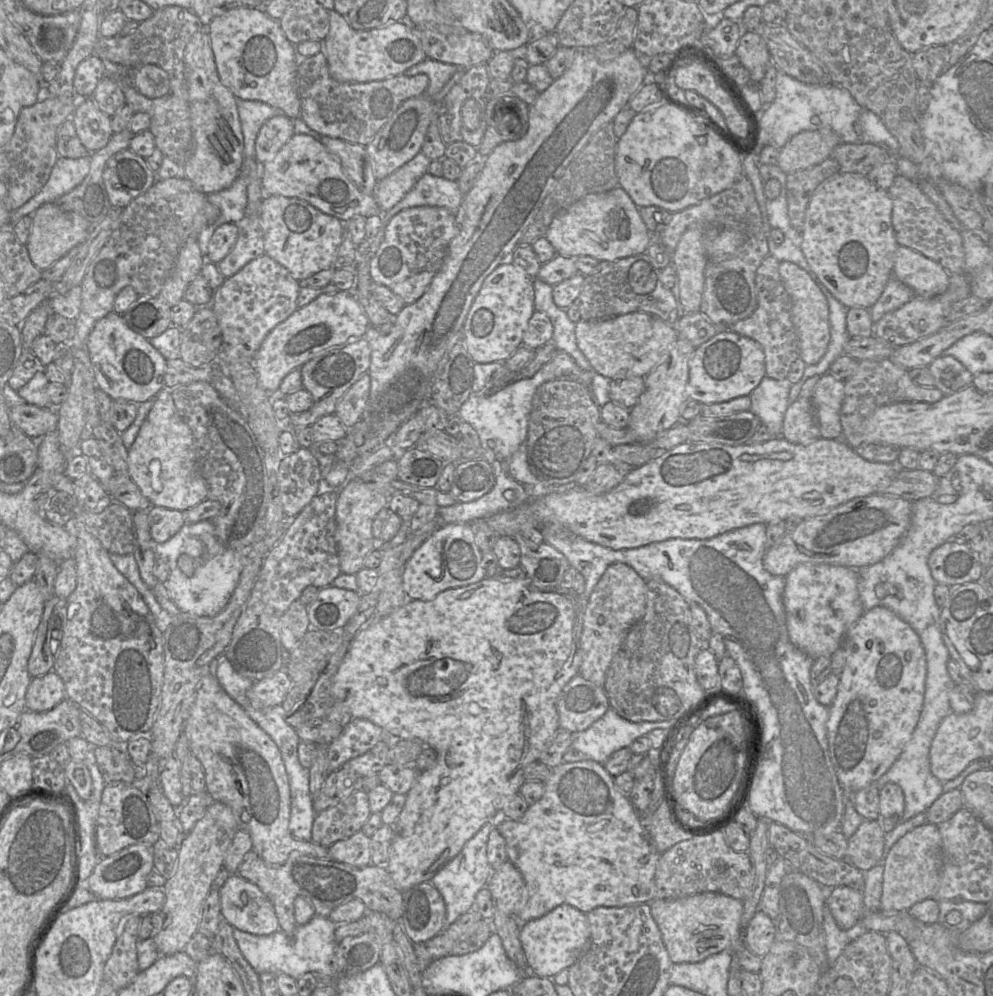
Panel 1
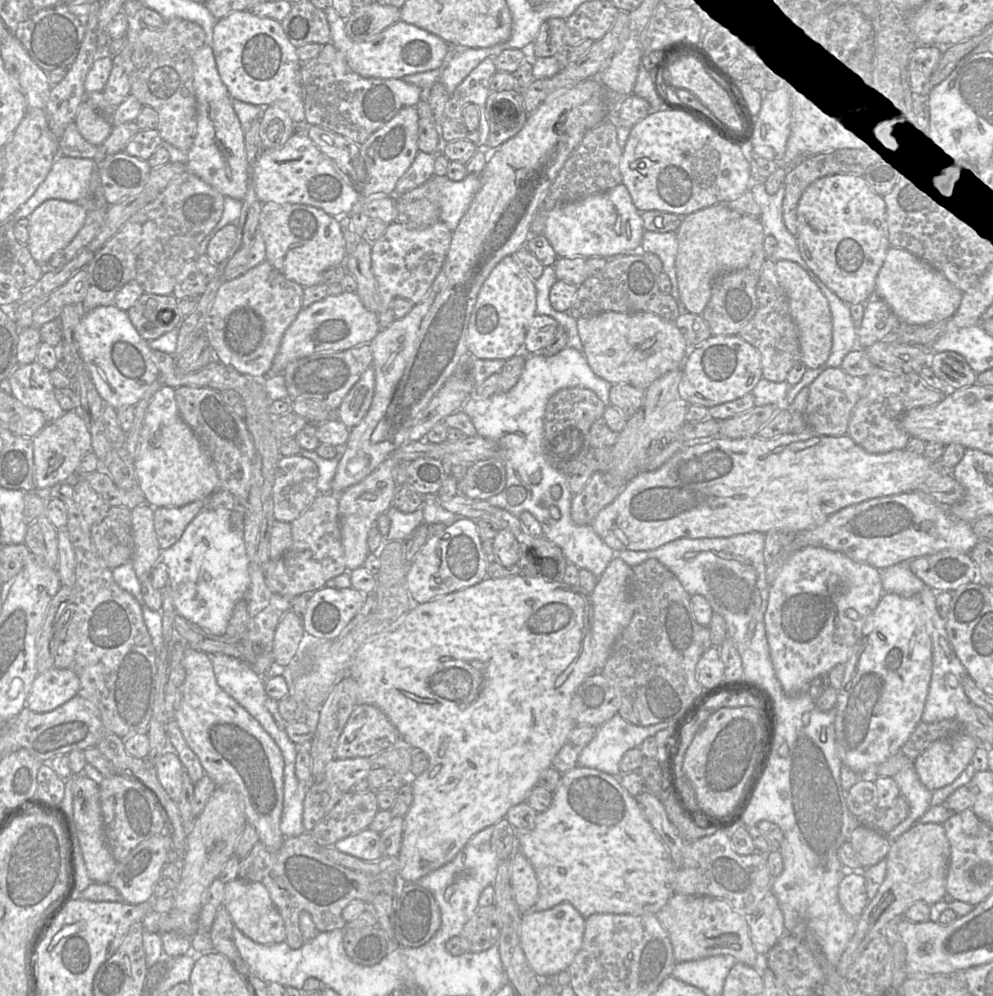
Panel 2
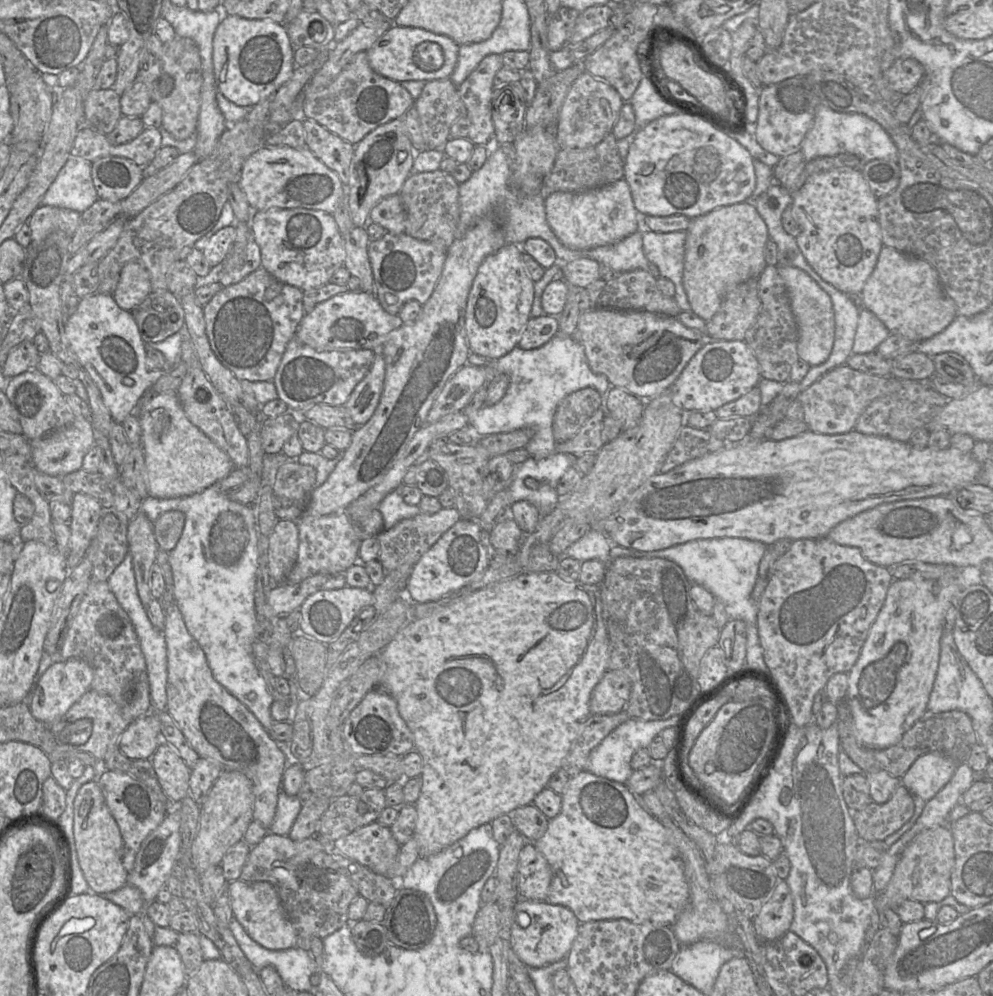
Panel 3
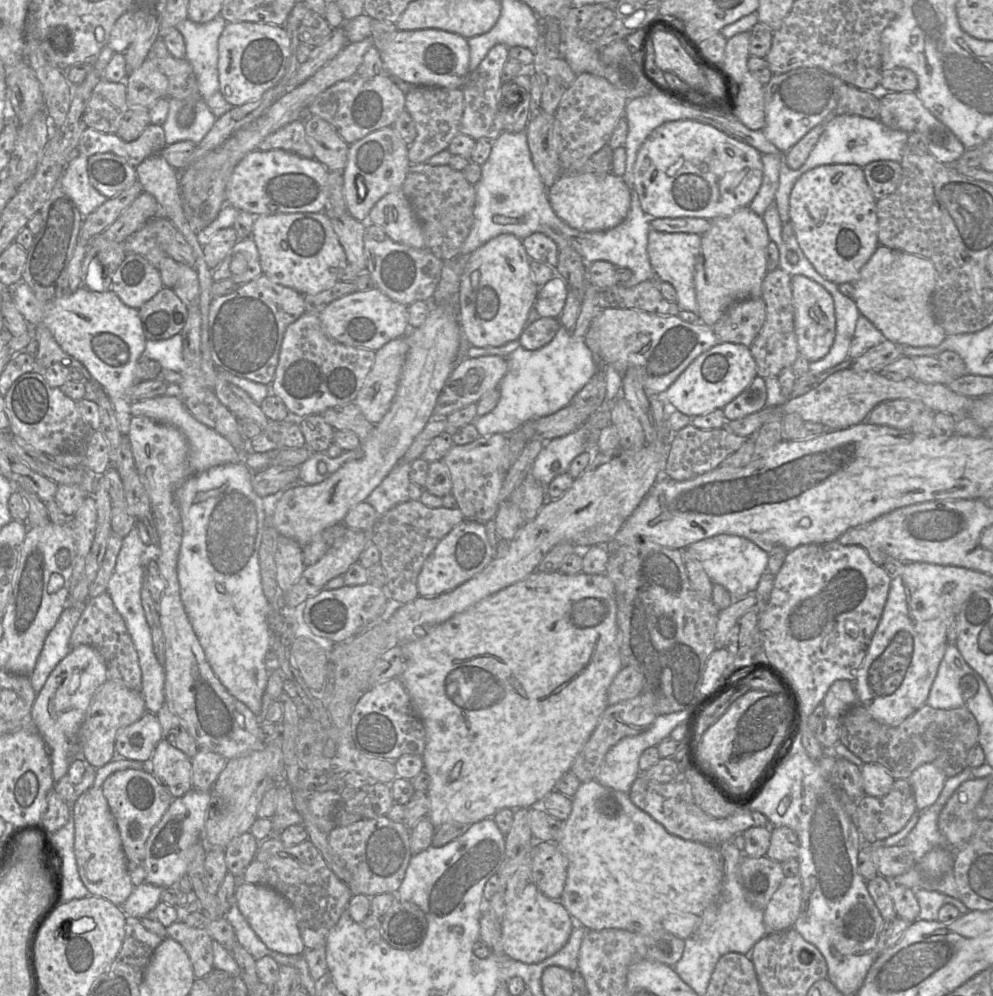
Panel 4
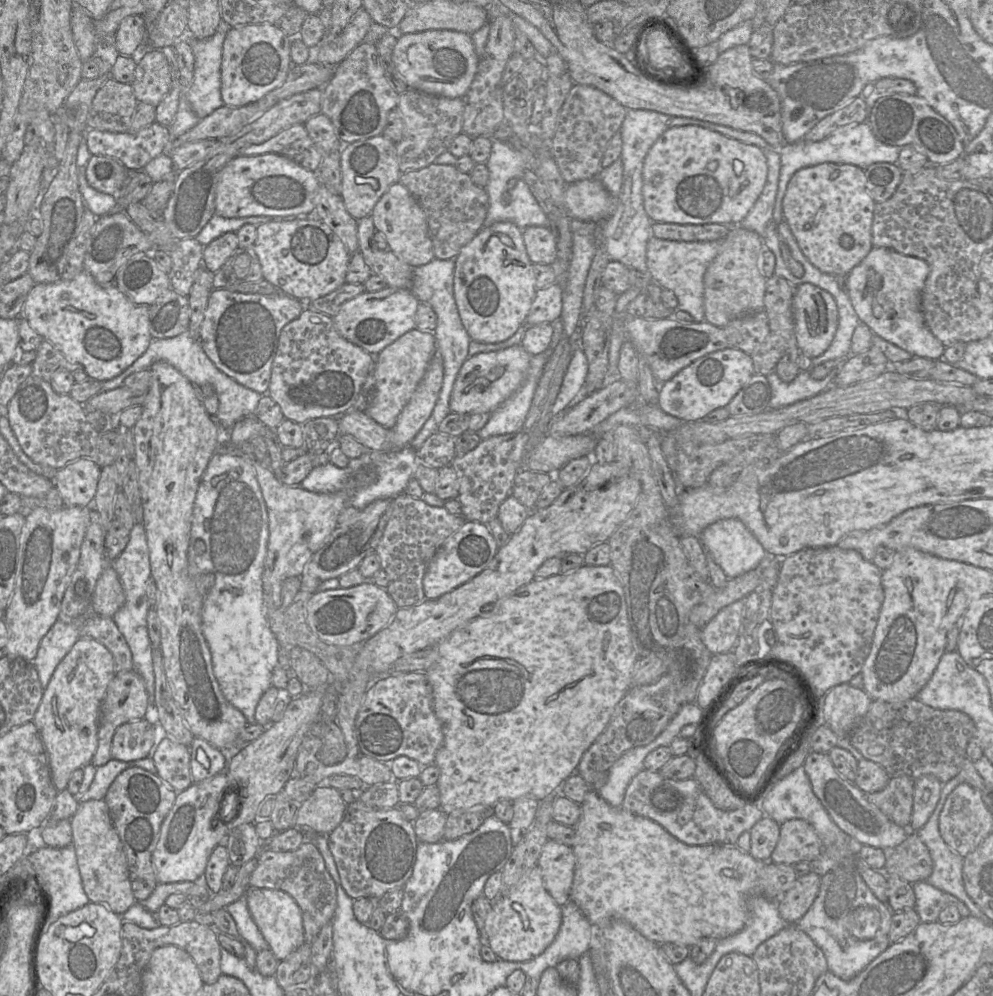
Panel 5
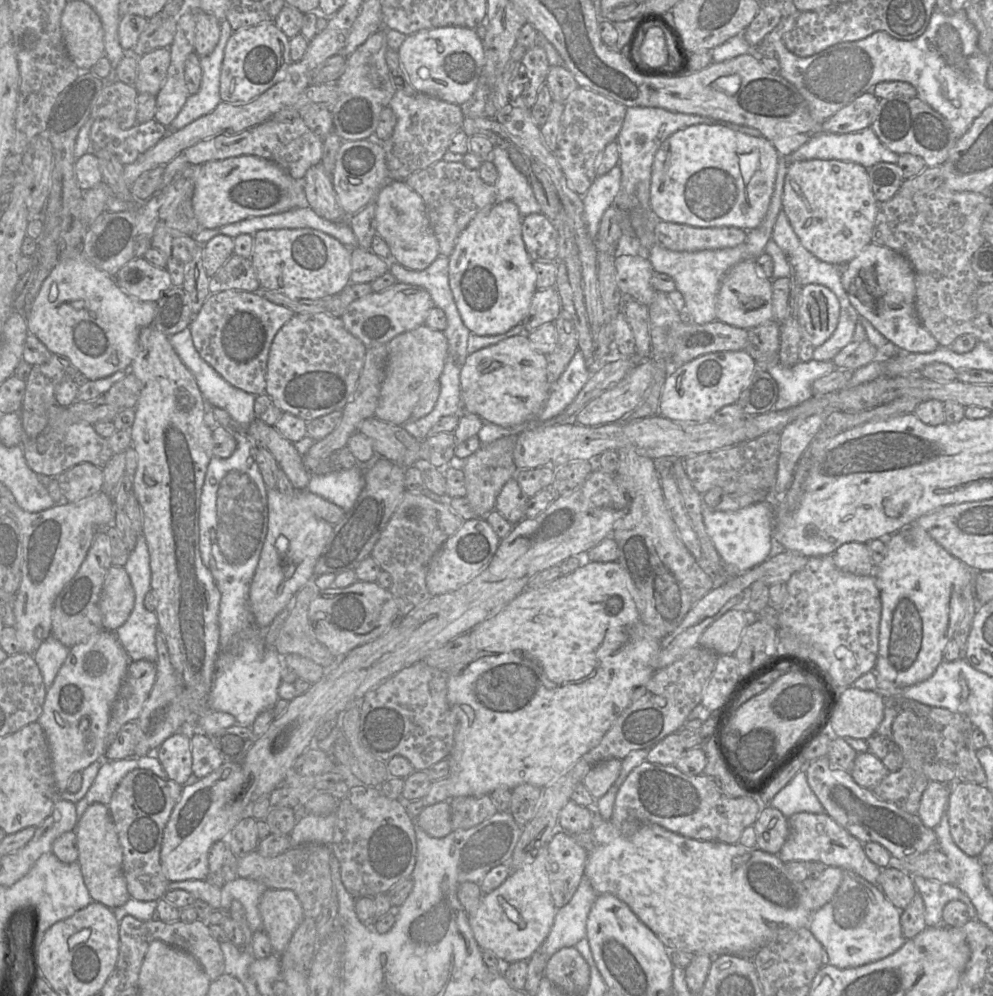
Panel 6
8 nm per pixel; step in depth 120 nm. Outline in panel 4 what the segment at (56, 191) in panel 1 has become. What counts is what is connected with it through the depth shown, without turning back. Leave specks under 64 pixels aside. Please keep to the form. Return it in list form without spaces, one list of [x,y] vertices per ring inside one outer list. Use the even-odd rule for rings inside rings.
[[[79,152],[66,165],[59,184],[84,217],[108,199],[91,184],[88,175],[88,157]]]

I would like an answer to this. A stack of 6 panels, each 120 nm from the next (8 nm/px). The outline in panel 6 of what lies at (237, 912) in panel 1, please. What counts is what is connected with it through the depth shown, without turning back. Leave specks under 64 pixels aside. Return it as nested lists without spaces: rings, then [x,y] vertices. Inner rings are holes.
[[[267,889],[258,909],[273,953],[281,956],[304,919],[301,903],[290,889]]]

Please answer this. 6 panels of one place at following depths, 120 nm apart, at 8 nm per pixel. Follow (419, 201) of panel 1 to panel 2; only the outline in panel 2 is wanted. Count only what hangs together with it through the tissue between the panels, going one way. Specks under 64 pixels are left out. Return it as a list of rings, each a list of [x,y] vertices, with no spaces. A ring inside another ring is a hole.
[[[467,175],[461,181],[451,181],[445,176],[433,176],[440,192],[440,221],[454,232],[468,210],[480,187],[480,177]]]

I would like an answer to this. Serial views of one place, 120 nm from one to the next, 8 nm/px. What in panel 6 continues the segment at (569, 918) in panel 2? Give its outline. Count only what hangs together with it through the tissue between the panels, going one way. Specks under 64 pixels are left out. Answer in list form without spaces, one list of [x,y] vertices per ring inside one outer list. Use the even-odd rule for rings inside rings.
[[[548,846],[542,847],[533,862],[510,873],[496,889],[482,896],[475,912],[469,912],[469,924],[481,950],[488,950],[507,963],[527,961],[548,937],[557,908],[554,906],[547,873]]]

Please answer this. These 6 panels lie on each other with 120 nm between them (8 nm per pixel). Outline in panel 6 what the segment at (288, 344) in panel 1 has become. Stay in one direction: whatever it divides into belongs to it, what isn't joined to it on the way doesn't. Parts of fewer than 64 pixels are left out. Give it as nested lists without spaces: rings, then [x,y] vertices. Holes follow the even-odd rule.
[[[397,282],[382,291],[372,292],[352,302],[341,317],[346,329],[367,348],[388,344],[396,336],[425,325],[433,300],[427,290],[419,286]]]

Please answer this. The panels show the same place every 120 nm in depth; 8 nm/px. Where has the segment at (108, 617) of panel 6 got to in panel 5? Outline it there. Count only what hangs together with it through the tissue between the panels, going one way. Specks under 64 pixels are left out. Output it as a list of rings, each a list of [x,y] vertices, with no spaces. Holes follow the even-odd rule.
[[[106,566],[97,581],[92,597],[92,613],[113,618],[124,603],[125,593],[120,578],[112,566]]]

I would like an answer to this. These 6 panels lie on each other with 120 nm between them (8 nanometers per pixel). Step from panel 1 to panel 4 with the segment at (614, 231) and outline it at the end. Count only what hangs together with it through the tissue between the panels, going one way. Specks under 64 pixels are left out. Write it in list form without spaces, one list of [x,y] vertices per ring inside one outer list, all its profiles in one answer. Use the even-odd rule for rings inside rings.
[[[564,173],[547,190],[554,213],[570,227],[582,232],[605,231],[619,225],[627,216],[631,191],[623,178],[612,173]]]

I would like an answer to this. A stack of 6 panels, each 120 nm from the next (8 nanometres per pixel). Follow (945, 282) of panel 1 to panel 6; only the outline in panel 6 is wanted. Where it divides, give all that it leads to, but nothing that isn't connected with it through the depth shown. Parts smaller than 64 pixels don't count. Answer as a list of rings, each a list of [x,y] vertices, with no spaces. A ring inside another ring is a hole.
[[[869,243],[862,251],[841,267],[841,283],[847,297],[860,316],[865,317],[872,326],[901,352],[930,353],[939,344],[920,323],[915,311],[915,272],[910,261],[898,252],[882,245]]]

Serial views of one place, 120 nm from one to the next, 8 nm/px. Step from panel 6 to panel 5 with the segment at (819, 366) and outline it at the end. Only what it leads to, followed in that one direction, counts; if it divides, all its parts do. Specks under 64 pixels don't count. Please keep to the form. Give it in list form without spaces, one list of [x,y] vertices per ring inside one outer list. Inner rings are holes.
[[[835,368],[823,379],[815,380],[811,377],[810,370],[799,371],[789,383],[783,382],[776,371],[769,373],[765,376],[771,388],[769,409],[782,408],[818,395],[834,383],[838,372],[839,368]]]

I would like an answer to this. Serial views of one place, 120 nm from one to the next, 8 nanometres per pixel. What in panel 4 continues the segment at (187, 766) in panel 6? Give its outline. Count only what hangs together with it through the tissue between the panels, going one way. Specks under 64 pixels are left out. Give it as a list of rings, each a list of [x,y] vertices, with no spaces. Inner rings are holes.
[[[162,738],[150,759],[150,769],[173,798],[189,792],[192,787],[192,762],[185,753]]]

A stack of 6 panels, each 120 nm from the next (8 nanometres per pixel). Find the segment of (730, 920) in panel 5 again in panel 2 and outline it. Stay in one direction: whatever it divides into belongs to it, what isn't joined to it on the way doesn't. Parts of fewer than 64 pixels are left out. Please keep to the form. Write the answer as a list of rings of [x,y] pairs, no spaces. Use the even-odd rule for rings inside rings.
[[[576,766],[562,774],[559,785],[553,792],[551,805],[546,811],[537,813],[534,828],[530,831],[516,831],[516,849],[528,859],[536,874],[538,898],[531,909],[534,911],[547,910],[562,902],[569,902],[584,918],[597,913],[632,916],[654,915],[673,895],[674,864],[667,847],[659,839],[651,824],[643,815],[636,798],[624,789],[619,778],[594,768]]]

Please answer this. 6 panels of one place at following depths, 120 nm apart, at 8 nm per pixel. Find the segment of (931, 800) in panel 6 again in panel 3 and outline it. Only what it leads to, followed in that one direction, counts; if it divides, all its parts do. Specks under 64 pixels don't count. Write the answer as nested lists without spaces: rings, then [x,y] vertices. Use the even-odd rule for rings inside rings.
[[[929,752],[911,765],[901,782],[913,795],[927,802],[950,781],[957,766],[951,758],[939,752]]]

